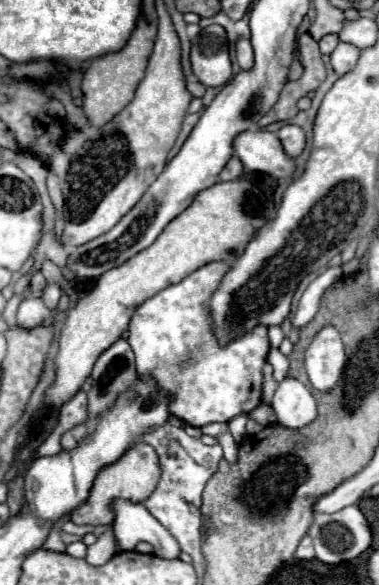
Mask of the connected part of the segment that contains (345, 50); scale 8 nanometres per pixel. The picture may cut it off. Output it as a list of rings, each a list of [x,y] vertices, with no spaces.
[[[340,42],[336,46],[336,50],[330,54],[330,64],[338,76],[344,76],[346,72],[350,72],[356,66],[358,56],[360,56],[358,48],[354,48],[352,44]]]

